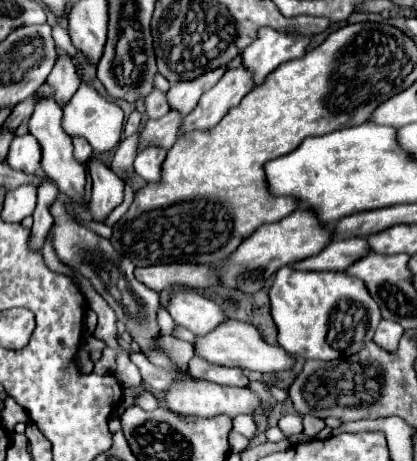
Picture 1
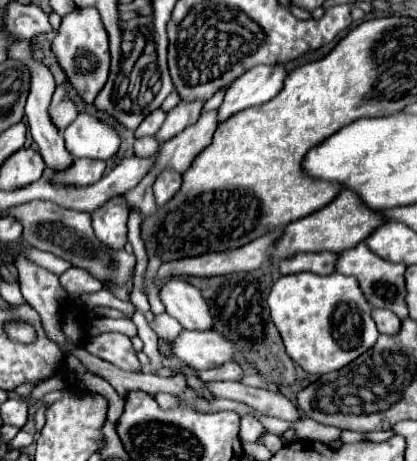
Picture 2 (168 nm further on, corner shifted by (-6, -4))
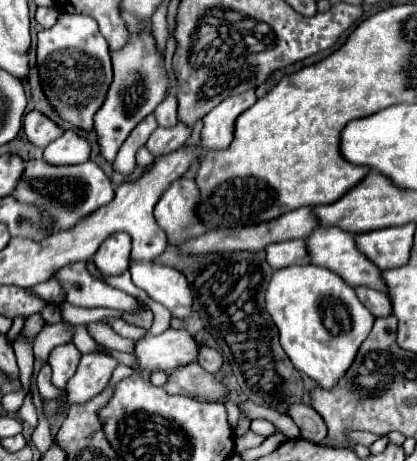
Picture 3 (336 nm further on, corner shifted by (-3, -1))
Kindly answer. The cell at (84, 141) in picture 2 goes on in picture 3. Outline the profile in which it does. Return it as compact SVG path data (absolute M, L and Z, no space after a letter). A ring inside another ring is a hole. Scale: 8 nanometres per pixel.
M65 131L59 139L45 147L43 159L49 165L77 165L89 159L91 147L85 137L79 137L73 131Z

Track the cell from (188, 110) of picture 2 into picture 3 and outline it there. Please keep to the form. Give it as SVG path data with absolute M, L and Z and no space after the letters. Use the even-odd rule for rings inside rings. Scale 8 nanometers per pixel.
M177 123L171 129L159 127L149 137L145 147L153 153L153 157L163 157L163 155L167 155L171 151L177 151L181 145L185 145L189 135L191 135L191 129L187 125L183 125L183 123Z

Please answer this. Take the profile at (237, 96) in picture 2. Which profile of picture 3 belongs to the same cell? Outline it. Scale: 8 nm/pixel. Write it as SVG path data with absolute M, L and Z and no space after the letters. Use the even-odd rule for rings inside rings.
M247 91L243 95L227 97L221 101L207 117L203 117L201 129L201 147L205 151L221 151L227 149L235 137L235 121L257 101L255 91Z

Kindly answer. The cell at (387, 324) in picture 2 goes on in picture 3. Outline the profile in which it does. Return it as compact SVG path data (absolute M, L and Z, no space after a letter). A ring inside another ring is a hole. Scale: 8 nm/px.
M355 287L359 301L373 313L373 317L387 317L391 315L391 301L385 293L369 287Z

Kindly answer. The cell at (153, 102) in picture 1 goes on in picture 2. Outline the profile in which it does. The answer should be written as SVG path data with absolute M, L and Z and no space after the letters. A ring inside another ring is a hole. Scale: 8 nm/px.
M162 108L154 110L154 112L152 112L150 116L146 116L144 122L136 128L136 136L154 136L154 134L160 130L160 126L162 126L164 120L166 120L166 112L162 112Z

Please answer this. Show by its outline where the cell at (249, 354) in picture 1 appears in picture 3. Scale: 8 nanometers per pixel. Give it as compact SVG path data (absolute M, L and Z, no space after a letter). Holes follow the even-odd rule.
M167 329L161 335L145 335L135 343L137 367L147 375L183 367L197 359L199 343L183 329Z

